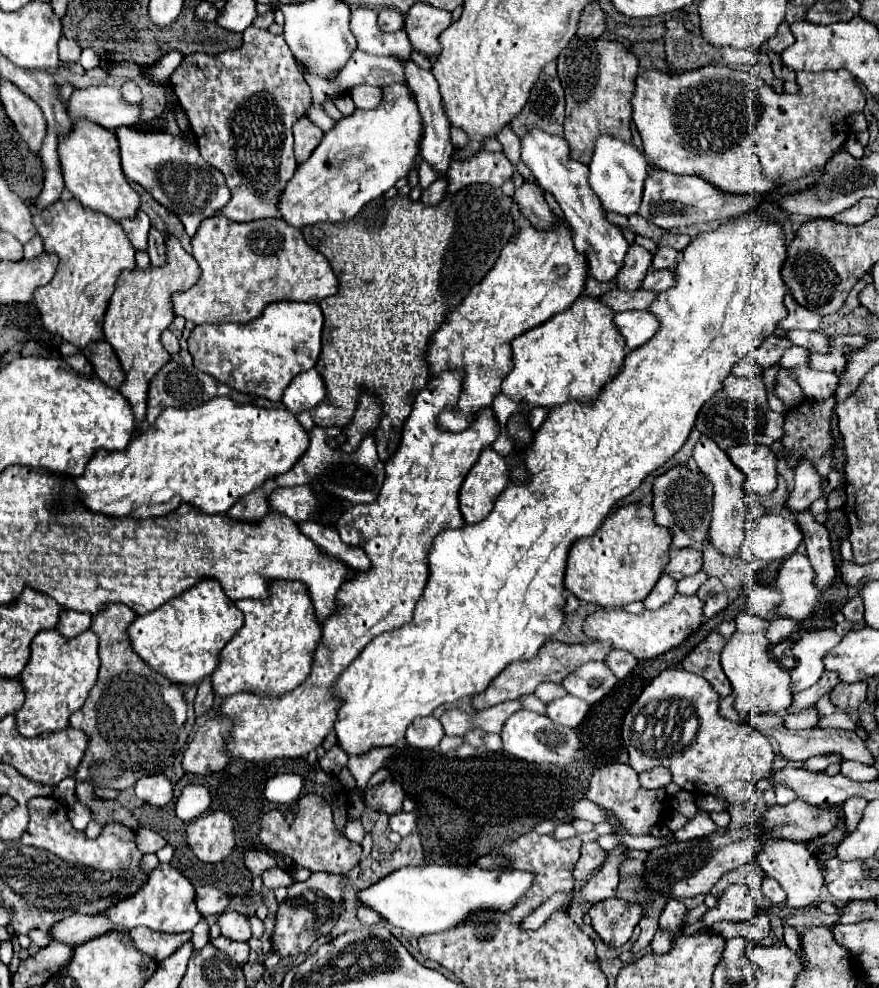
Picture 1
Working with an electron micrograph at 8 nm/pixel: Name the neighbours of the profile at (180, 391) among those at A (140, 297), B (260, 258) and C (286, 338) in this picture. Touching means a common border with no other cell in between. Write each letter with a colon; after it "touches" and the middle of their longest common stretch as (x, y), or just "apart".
A: touches (148, 389)
B: apart
C: touches (214, 377)

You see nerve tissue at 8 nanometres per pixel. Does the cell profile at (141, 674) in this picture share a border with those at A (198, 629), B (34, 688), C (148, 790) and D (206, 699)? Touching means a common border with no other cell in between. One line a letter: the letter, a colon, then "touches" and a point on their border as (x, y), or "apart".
A: touches (137, 652)
B: touches (97, 674)
C: touches (147, 775)
D: touches (193, 701)

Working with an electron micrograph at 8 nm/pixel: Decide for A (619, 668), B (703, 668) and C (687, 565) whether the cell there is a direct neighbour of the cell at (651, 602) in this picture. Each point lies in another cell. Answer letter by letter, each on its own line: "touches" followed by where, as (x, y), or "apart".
A: apart
B: apart
C: touches (670, 576)

